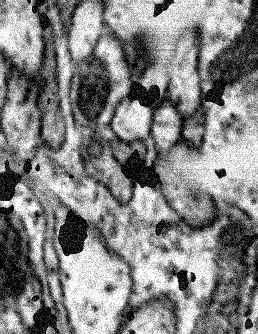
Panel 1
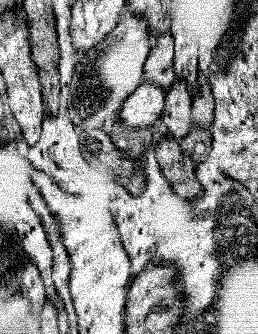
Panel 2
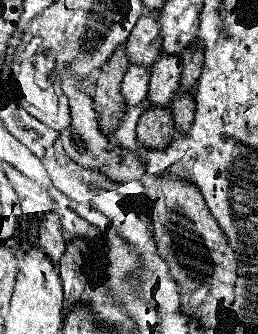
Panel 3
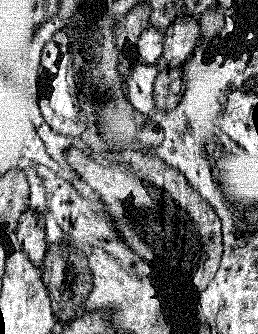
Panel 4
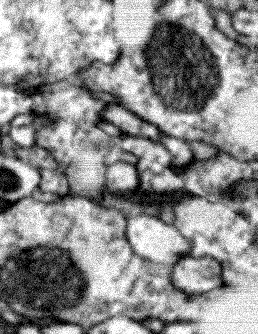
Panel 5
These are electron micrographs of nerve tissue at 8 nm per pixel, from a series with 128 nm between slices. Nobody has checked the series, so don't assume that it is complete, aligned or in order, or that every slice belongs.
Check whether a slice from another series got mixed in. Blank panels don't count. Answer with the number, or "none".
5

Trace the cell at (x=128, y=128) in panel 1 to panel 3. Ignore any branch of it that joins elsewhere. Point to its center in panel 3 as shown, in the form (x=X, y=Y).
(x=135, y=82)

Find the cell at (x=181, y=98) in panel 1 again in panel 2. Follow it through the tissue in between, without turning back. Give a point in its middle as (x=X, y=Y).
(x=186, y=44)

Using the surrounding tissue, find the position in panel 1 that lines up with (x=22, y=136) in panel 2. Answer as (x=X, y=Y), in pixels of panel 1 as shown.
(x=15, y=139)

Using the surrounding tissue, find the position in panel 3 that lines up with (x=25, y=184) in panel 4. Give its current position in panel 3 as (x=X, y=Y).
(x=1, y=179)

